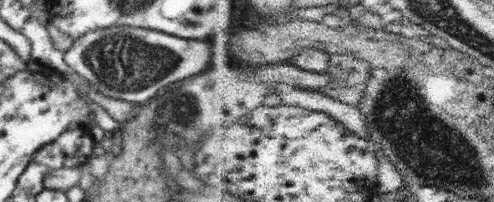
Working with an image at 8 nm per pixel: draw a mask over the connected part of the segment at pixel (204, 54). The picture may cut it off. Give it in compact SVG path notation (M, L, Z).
M118 25L94 29L78 39L73 39L72 46L64 54L64 61L74 72L86 78L97 91L114 99L124 99L138 104L154 98L160 90L174 87L178 82L202 72L210 62L210 46L206 42L208 39L190 40L152 29Z

